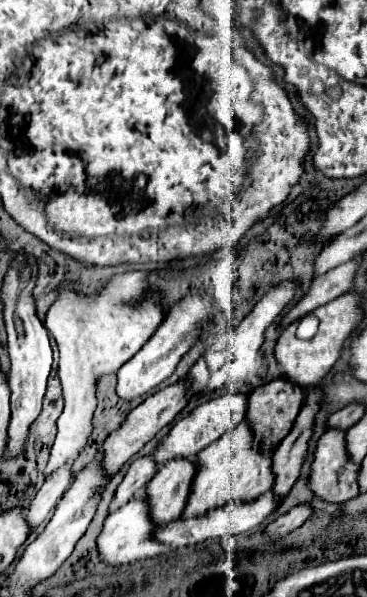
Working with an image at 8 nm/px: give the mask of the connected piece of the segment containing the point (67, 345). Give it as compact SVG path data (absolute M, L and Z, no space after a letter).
M125 273L117 275L109 281L105 293L97 297L77 295L69 289L69 285L57 287L57 301L51 305L47 313L45 327L55 337L61 359L59 359L59 377L63 383L63 399L65 409L57 421L57 439L51 449L51 457L45 469L45 475L59 469L65 461L77 459L77 455L87 445L91 435L91 417L97 405L95 399L95 383L101 375L117 371L123 363L127 363L157 331L157 327L165 319L163 309L163 293L149 285L145 273Z

